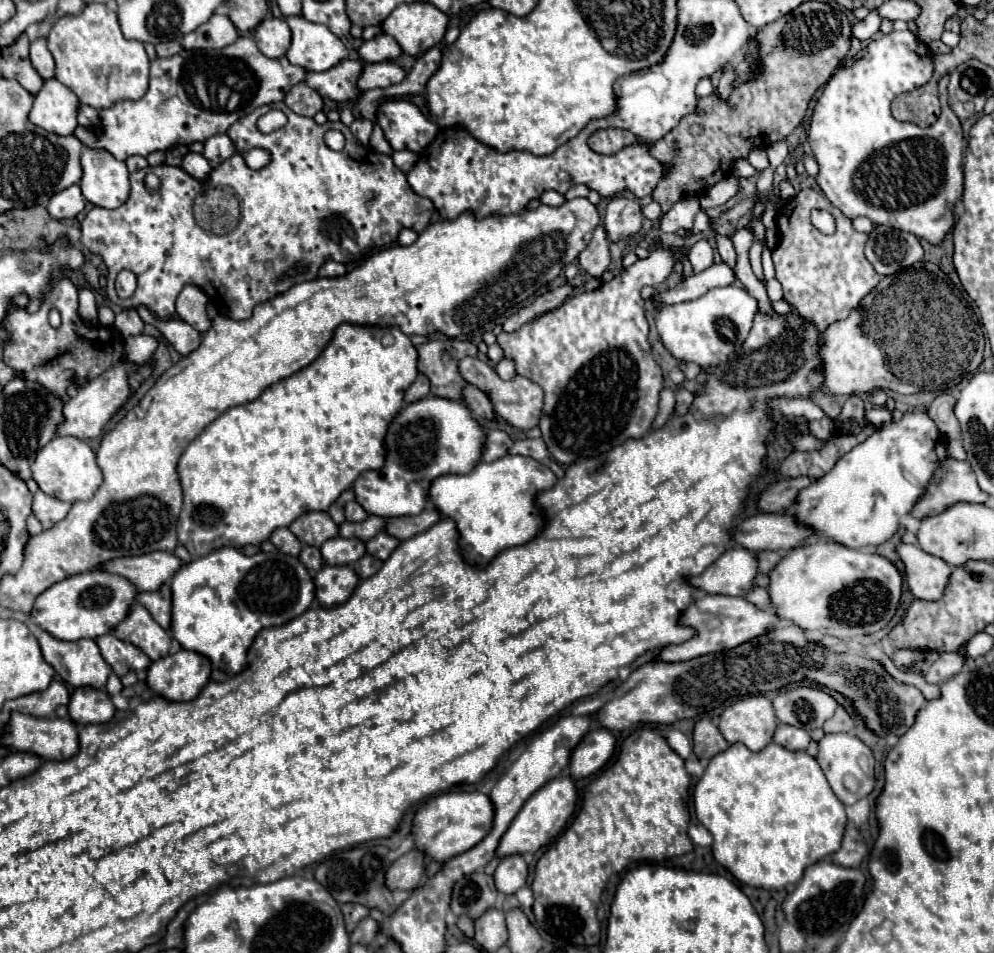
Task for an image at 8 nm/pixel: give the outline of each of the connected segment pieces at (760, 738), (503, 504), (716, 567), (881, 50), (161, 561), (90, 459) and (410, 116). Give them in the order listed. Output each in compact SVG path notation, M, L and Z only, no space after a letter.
M763 694L737 700L719 716L719 730L729 744L741 742L757 752L765 748L777 728L777 718L771 700Z
M503 456L493 462L479 462L469 474L445 474L431 482L429 500L439 510L443 518L451 518L459 530L459 552L463 560L471 566L487 566L499 552L505 548L515 548L531 542L541 534L547 524L545 510L537 504L537 494L543 490L551 490L557 482L557 476L543 466L541 462L527 456Z
M745 548L725 550L703 574L687 578L687 584L707 594L743 596L751 592L757 574L755 554Z
M909 30L891 32L879 40L869 42L857 58L847 60L837 74L827 82L817 106L807 141L819 164L817 184L821 186L827 200L839 208L847 218L869 216L873 224L887 224L899 230L907 230L917 238L925 238L931 244L939 244L953 226L953 206L961 194L963 172L961 160L965 150L963 130L959 118L949 108L947 86L949 76L938 83L941 114L937 124L919 128L911 122L899 122L891 114L891 100L895 92L915 90L929 82L933 72L933 56L929 48Z
M151 552L131 558L107 560L99 570L127 578L139 592L151 592L157 590L163 582L171 580L181 564L183 562L171 552Z
M71 436L53 438L43 450L39 450L37 460L31 466L31 472L33 472L33 480L45 494L59 500L69 500L69 502L89 500L103 482L93 450L87 446L87 442Z
M387 100L387 102L383 102L377 110L377 124L383 128L385 138L389 140L393 150L411 150L415 154L419 154L435 138L435 134L439 130L439 126L435 122L425 118L421 114L421 110L407 100Z

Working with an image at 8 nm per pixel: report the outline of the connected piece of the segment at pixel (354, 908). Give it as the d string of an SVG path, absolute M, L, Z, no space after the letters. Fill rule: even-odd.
M343 904L343 906L341 906L341 912L343 912L343 916L345 916L347 932L353 932L355 926L357 926L357 922L369 914L369 908L359 906L359 904Z

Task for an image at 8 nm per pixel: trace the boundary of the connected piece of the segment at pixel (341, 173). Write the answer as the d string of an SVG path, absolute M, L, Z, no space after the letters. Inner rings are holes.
M277 102L273 106L261 106L259 110L235 122L227 130L227 136L235 144L235 154L215 166L209 174L209 180L221 182L223 186L231 186L235 190L241 208L241 220L235 230L223 236L201 230L193 220L195 178L191 178L183 168L169 164L147 166L145 170L133 172L131 194L123 206L115 210L95 206L85 216L85 220L81 222L81 244L89 252L97 252L103 256L103 262L109 270L105 294L113 304L121 308L135 308L137 304L145 304L153 314L169 320L175 316L175 298L181 288L185 284L195 284L205 290L211 304L221 316L229 320L247 320L251 318L251 312L257 304L287 292L299 282L315 280L323 262L347 262L349 258L365 256L373 248L391 246L397 242L397 236L403 228L411 228L421 234L429 226L429 218L435 212L433 202L411 190L405 172L401 172L389 156L357 144L349 128L341 122L325 122L323 126L319 126L313 118L299 116L293 110L287 110L285 102ZM271 108L279 108L281 112L285 112L287 124L271 134L263 134L257 128L257 120ZM331 128L343 132L345 136L345 148L341 152L329 150L323 142L323 134ZM253 148L269 150L271 162L259 170L249 168L243 160L243 154ZM147 174L155 174L161 180L161 188L157 192L149 192L145 188L143 180ZM293 268L301 268L303 272L279 280L281 274ZM119 270L131 270L137 274L137 290L127 300L121 300L115 292L115 276Z

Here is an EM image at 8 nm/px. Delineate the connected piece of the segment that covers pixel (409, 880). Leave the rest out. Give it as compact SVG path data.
M411 850L403 854L389 866L385 874L385 886L391 892L393 890L413 890L421 882L423 864L425 864L425 858L419 850Z

